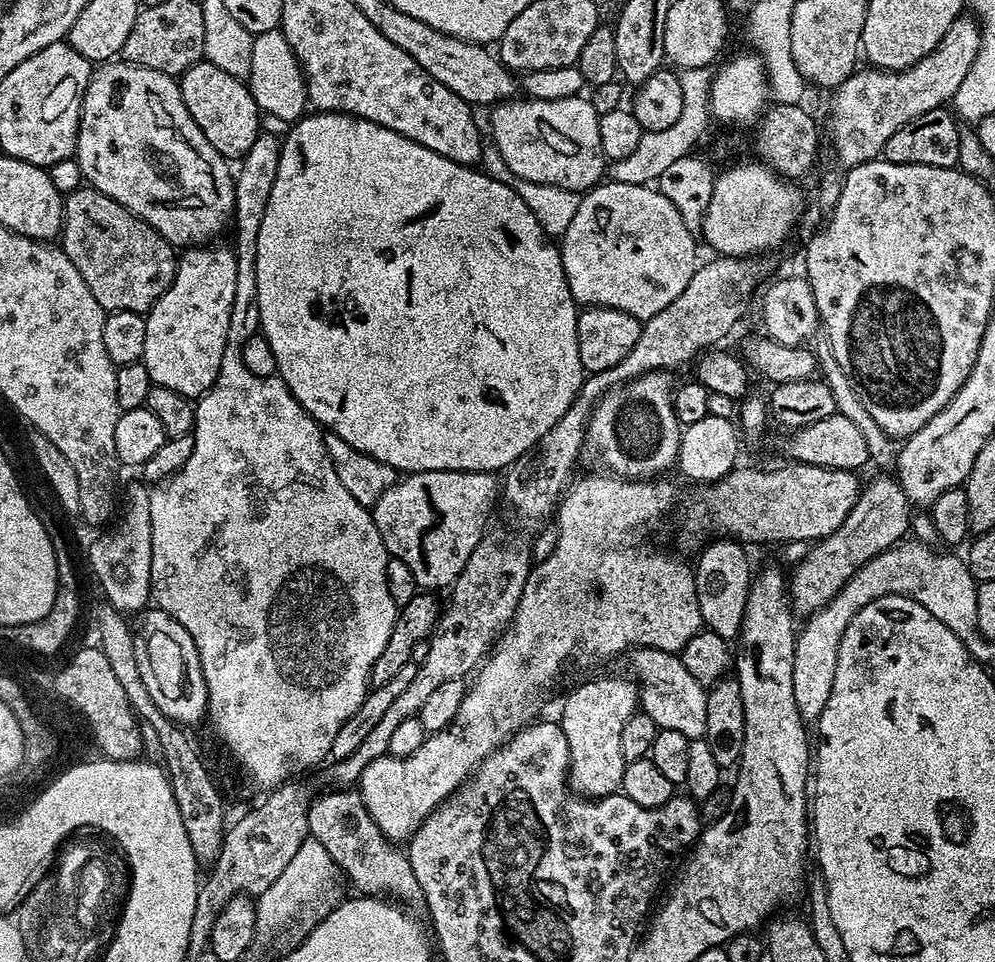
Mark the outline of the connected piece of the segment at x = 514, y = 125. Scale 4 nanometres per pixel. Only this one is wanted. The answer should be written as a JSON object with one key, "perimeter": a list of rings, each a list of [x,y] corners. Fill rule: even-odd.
{"perimeter":[[[571,96],[562,99],[513,98],[491,107],[490,128],[493,145],[515,179],[542,182],[543,185],[562,186],[571,192],[582,194],[591,191],[605,177],[608,161],[602,150],[598,122],[600,116],[594,110],[591,99]]]}

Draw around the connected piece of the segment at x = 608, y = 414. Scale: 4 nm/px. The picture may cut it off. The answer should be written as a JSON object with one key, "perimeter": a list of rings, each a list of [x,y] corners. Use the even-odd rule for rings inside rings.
{"perimeter":[[[661,370],[659,372],[647,372],[642,374],[638,378],[633,380],[628,380],[625,384],[619,384],[618,387],[610,389],[602,399],[597,402],[592,408],[592,417],[588,419],[588,429],[584,435],[584,446],[582,449],[583,455],[585,457],[589,456],[594,463],[597,464],[597,469],[603,470],[605,473],[611,474],[613,476],[623,476],[630,480],[643,480],[645,478],[656,478],[664,472],[668,467],[675,465],[677,463],[677,456],[679,454],[680,438],[682,425],[680,419],[676,417],[676,405],[674,403],[674,383],[672,384],[673,373],[668,370]]]}

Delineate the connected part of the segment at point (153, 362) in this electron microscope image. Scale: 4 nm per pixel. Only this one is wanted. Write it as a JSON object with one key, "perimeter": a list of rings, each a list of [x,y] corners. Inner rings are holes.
{"perimeter":[[[189,246],[179,253],[172,285],[162,298],[146,313],[146,350],[143,363],[153,384],[178,390],[189,398],[203,396],[218,378],[222,366],[222,354],[228,345],[230,330],[230,306],[234,306],[234,278],[236,277],[236,254],[231,247]]]}

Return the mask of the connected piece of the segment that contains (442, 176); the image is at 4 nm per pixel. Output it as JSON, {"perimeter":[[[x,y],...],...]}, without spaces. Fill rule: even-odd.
{"perimeter":[[[318,112],[305,114],[291,125],[288,133],[283,133],[278,158],[278,178],[274,178],[274,190],[270,190],[270,202],[266,202],[266,214],[262,218],[262,227],[258,229],[258,254],[256,255],[256,273],[258,274],[258,314],[260,315],[260,332],[270,342],[270,350],[274,350],[274,362],[280,379],[286,382],[290,394],[296,401],[316,419],[321,429],[333,432],[342,442],[350,442],[354,450],[362,454],[370,454],[370,458],[378,458],[378,462],[386,462],[386,466],[396,469],[397,473],[410,472],[490,472],[499,473],[507,469],[522,454],[526,454],[536,445],[538,438],[570,410],[578,390],[583,386],[586,373],[582,366],[582,358],[578,358],[578,305],[570,294],[570,286],[566,282],[566,274],[562,266],[559,247],[544,233],[540,219],[518,198],[515,187],[503,180],[496,180],[487,172],[476,166],[450,162],[450,158],[442,158],[442,154],[434,154],[426,146],[418,146],[418,142],[410,142],[410,138],[402,138],[402,134],[394,134],[386,126],[378,126],[366,118],[347,116],[345,112]]]}

